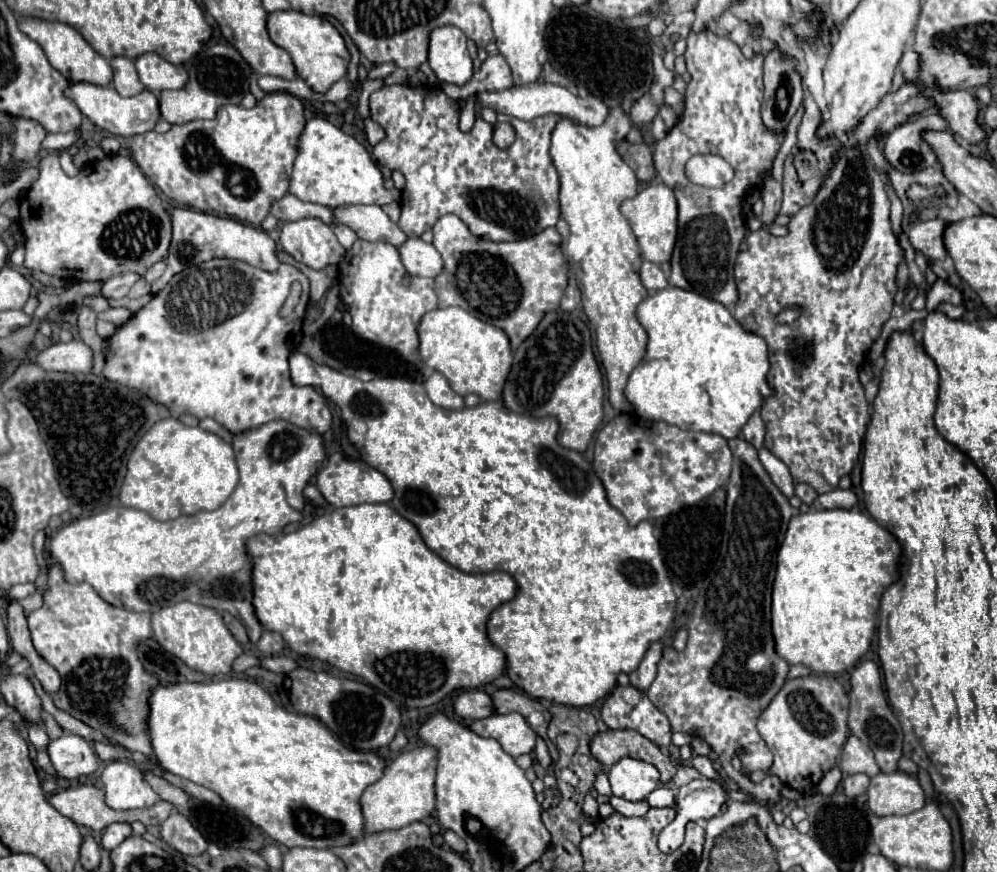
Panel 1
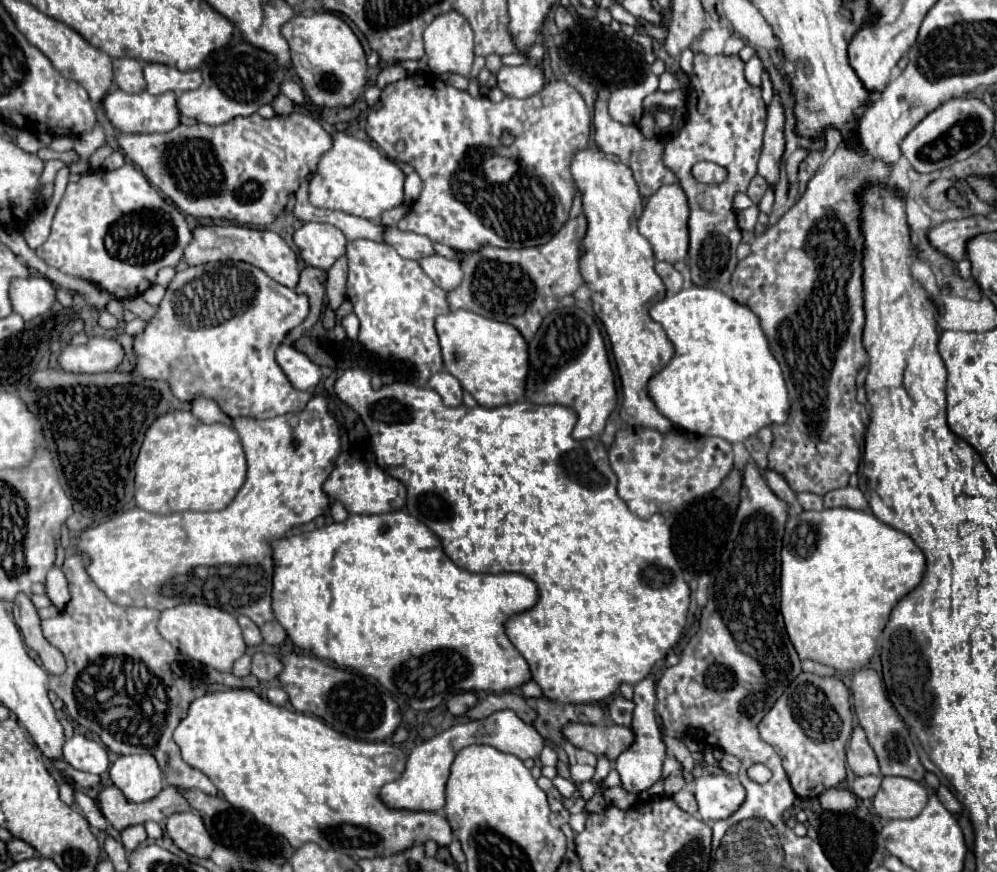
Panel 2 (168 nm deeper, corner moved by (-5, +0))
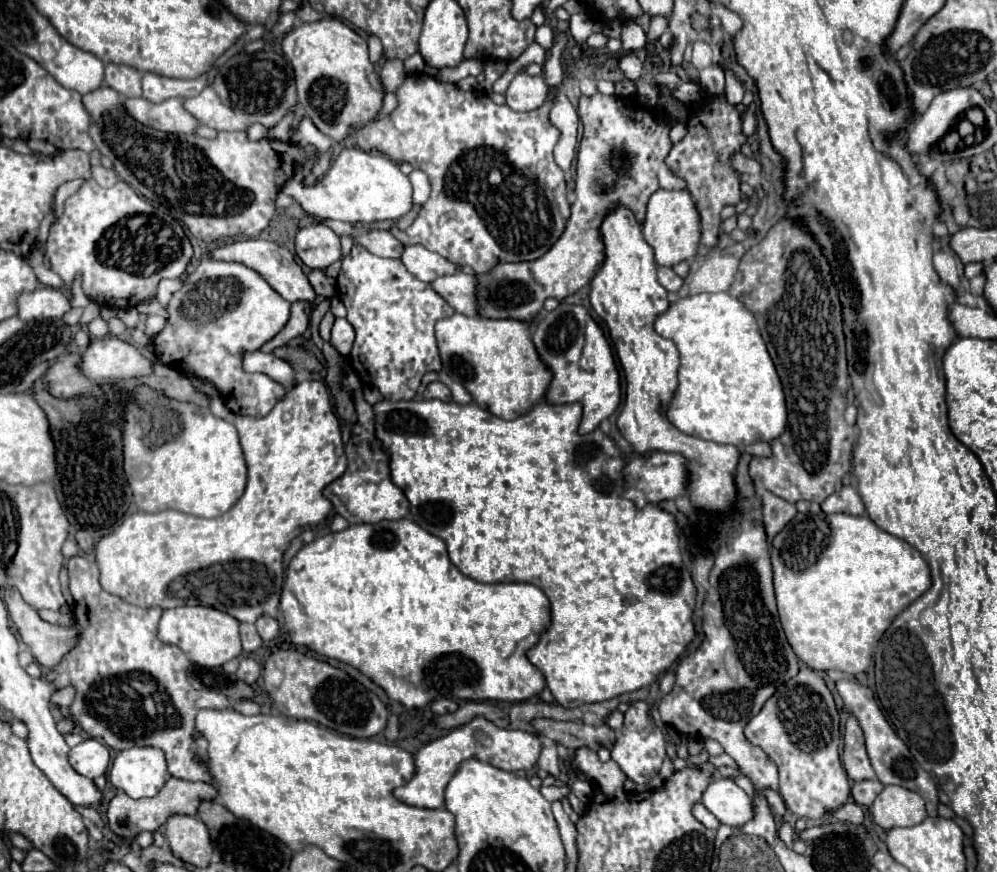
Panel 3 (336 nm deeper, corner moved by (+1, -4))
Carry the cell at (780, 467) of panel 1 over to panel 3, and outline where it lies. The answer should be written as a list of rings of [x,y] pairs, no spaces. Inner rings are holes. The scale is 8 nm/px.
[[[772,492],[762,494],[762,510],[764,510],[764,528],[768,534],[768,542],[796,516],[794,504],[778,498]]]

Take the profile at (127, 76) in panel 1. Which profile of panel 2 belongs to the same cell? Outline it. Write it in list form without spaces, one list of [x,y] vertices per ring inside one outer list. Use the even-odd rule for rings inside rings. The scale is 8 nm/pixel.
[[[116,58],[112,62],[114,68],[114,82],[124,92],[142,92],[146,90],[146,80],[142,76],[142,62],[134,58]]]

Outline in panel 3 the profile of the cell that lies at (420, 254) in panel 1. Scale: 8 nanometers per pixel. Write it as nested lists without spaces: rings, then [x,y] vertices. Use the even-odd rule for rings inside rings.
[[[464,272],[438,276],[432,282],[434,292],[438,292],[446,302],[460,314],[476,316],[474,312],[474,276],[468,276]]]

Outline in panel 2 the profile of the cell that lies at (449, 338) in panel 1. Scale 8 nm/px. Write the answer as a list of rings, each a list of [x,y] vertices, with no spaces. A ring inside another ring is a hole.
[[[456,310],[436,318],[436,332],[442,346],[444,368],[458,378],[476,402],[484,408],[514,404],[524,398],[524,380],[528,376],[528,342],[512,324],[468,310]]]

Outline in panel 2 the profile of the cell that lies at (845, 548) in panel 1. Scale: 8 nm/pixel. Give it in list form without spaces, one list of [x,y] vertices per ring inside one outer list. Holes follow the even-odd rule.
[[[828,508],[828,510],[820,510],[820,512],[802,512],[798,516],[788,518],[786,532],[784,532],[784,544],[782,544],[781,563],[780,611],[782,616],[784,616],[784,624],[786,624],[788,636],[790,636],[792,644],[794,644],[798,656],[802,660],[810,658],[814,662],[820,662],[820,664],[826,664],[826,666],[834,666],[842,674],[844,672],[858,672],[860,668],[864,668],[870,662],[870,658],[876,652],[876,640],[882,634],[884,626],[888,624],[892,608],[898,604],[898,600],[902,600],[908,592],[912,592],[920,584],[920,580],[924,576],[924,570],[926,570],[926,558],[924,558],[922,550],[914,544],[914,540],[908,534],[904,534],[904,532],[900,532],[896,528],[890,528],[888,524],[880,522],[876,516],[872,516],[868,512],[850,510],[850,508]]]

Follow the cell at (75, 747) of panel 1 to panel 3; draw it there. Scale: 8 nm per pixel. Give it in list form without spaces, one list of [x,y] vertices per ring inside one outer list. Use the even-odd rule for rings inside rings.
[[[88,738],[82,744],[70,748],[68,760],[78,774],[86,778],[96,778],[96,776],[106,774],[108,764],[110,764],[110,754],[102,742]]]

